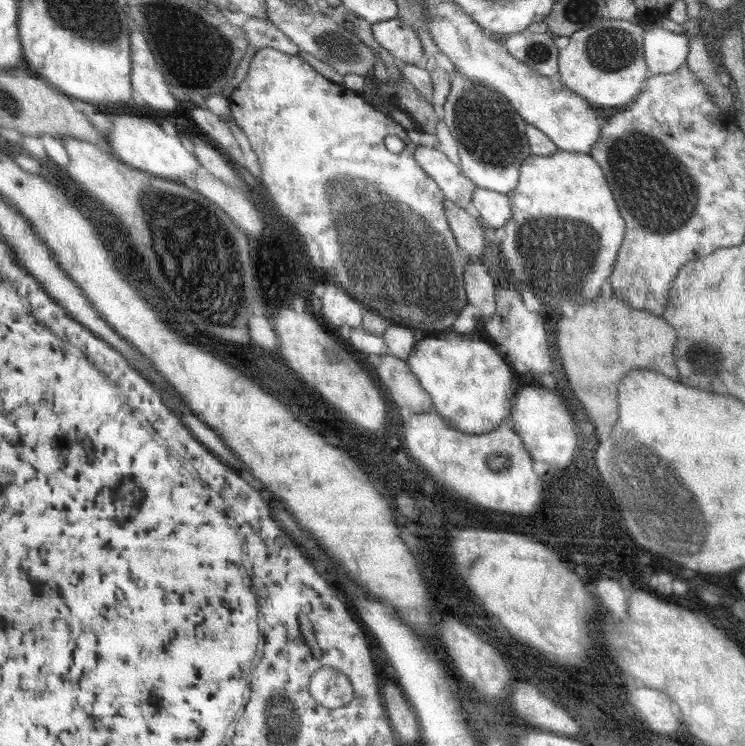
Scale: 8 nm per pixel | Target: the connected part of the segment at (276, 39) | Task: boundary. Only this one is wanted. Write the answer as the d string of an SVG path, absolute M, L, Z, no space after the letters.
M249 17L242 25L247 32L249 46L253 49L270 47L285 52L286 54L297 55L299 48L280 30L273 22L268 19Z

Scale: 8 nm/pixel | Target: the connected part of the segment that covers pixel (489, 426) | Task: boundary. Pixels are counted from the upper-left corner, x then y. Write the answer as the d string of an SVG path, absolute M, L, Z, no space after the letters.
M392 324L383 332L383 339L391 355L408 360L419 383L429 392L435 409L452 425L468 434L495 431L504 418L511 414L514 398L514 372L494 346L478 336L456 332L432 334L414 347L410 328Z

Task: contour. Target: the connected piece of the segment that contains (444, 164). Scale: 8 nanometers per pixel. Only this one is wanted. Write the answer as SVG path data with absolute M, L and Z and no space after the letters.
M420 145L416 148L415 157L420 168L436 181L448 200L463 209L470 204L478 186L463 173L459 165L452 163L437 147Z

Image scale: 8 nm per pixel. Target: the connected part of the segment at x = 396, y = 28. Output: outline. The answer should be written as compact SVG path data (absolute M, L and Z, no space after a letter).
M397 16L371 26L376 42L404 63L415 64L424 54L417 32Z

